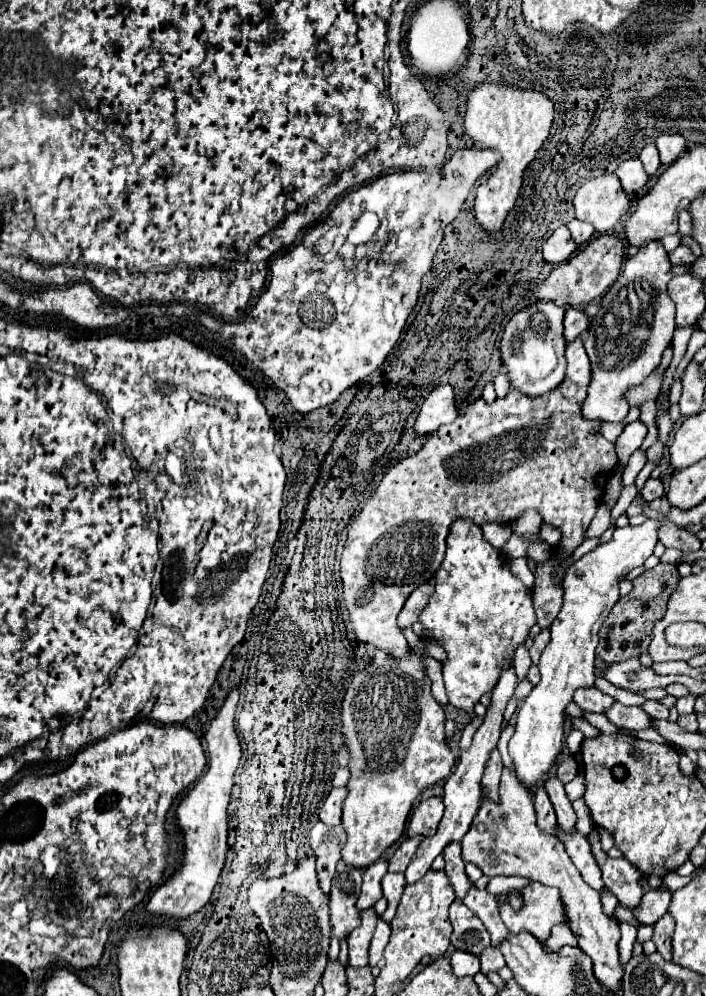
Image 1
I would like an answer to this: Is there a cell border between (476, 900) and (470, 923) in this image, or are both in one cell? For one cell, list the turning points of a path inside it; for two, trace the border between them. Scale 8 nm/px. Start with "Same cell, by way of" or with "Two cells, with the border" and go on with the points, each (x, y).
Two cells, with the border (462, 901), (473, 913), (477, 914), (477, 917), (481, 919), (487, 931), (489, 931), (491, 946)

